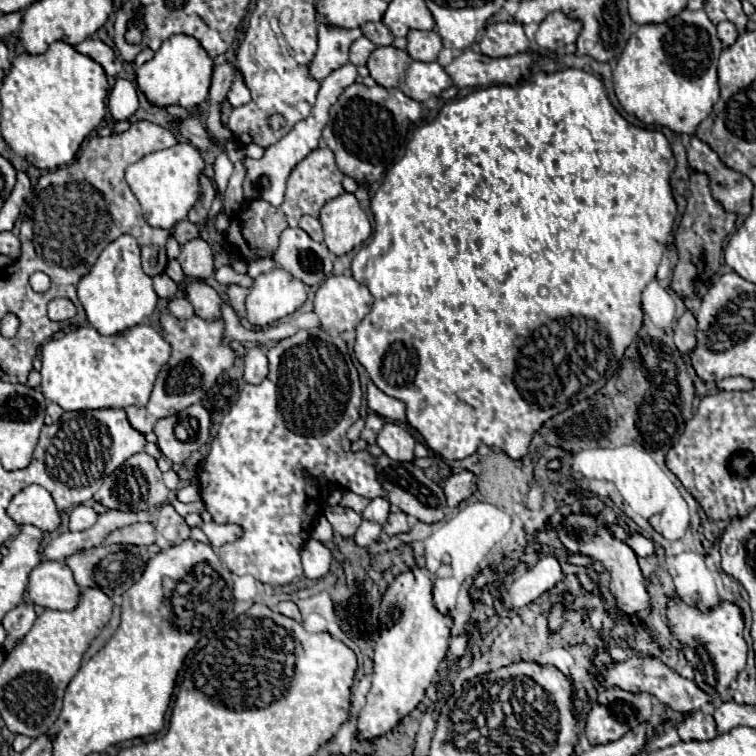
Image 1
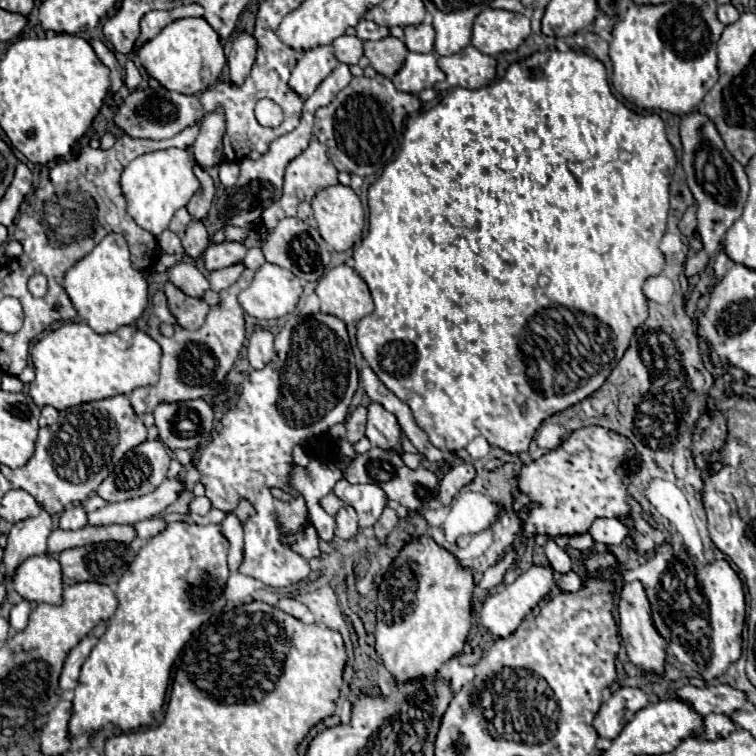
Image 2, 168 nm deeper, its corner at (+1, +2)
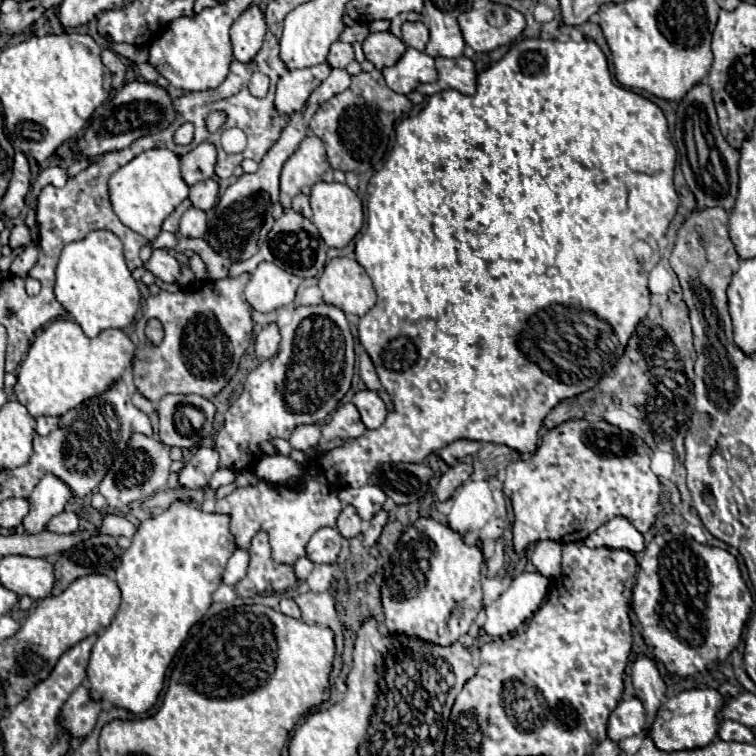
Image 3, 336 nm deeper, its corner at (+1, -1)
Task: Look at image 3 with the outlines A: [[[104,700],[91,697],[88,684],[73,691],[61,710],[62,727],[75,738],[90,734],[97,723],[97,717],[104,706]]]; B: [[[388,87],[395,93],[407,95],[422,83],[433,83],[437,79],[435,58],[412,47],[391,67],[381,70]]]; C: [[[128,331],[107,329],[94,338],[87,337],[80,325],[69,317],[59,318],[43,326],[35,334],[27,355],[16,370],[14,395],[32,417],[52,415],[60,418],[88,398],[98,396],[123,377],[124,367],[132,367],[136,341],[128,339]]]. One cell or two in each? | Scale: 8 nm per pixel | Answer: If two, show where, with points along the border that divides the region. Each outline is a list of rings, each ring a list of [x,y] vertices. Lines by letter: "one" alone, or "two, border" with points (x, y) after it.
A: one
B: one
C: one

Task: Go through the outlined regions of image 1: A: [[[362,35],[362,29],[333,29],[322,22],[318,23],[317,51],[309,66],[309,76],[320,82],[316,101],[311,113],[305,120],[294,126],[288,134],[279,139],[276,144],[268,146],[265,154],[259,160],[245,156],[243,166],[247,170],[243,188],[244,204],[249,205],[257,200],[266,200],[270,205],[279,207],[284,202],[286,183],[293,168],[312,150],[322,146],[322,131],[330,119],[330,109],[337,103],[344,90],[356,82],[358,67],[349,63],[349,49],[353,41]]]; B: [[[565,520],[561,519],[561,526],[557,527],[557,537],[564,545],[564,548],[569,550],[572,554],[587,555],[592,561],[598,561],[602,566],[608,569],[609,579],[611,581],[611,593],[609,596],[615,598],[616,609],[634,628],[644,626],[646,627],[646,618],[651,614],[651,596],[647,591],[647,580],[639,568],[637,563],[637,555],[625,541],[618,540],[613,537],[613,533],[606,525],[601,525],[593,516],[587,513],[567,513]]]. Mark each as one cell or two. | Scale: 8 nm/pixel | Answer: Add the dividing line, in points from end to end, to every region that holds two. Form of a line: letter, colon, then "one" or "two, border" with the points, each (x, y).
A: two, border (348, 63), (337, 67), (320, 83)
B: one

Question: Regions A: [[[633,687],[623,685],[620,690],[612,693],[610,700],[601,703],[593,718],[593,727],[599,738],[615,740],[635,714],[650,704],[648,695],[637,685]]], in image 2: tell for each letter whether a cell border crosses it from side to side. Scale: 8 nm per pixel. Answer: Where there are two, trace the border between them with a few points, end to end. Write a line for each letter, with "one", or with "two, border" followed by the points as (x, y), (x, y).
A: one

